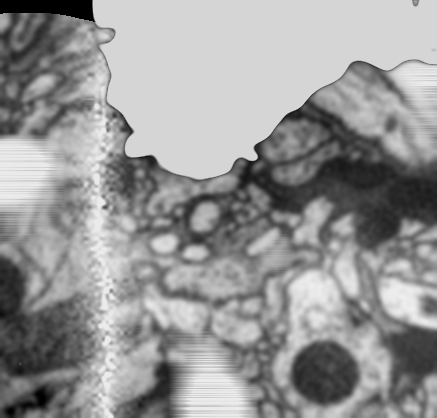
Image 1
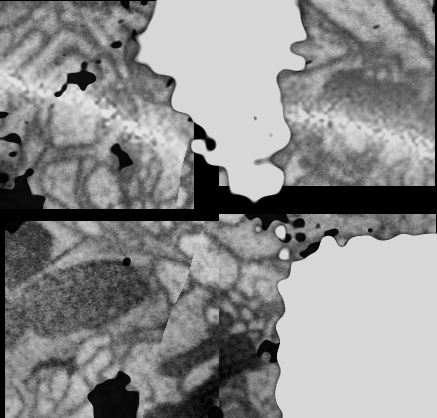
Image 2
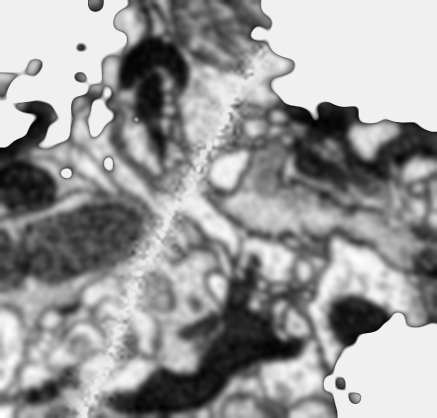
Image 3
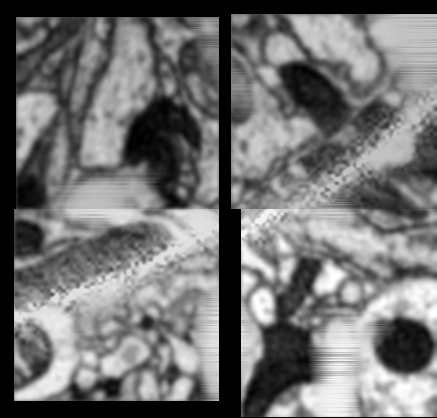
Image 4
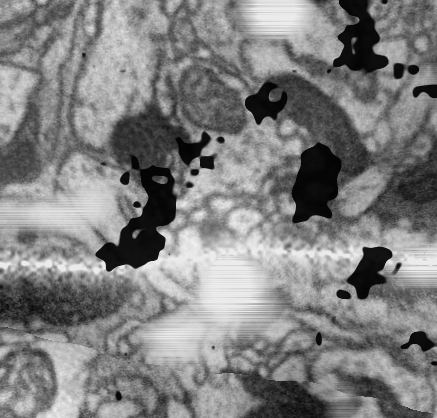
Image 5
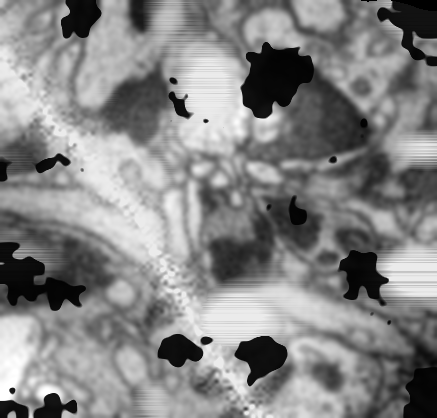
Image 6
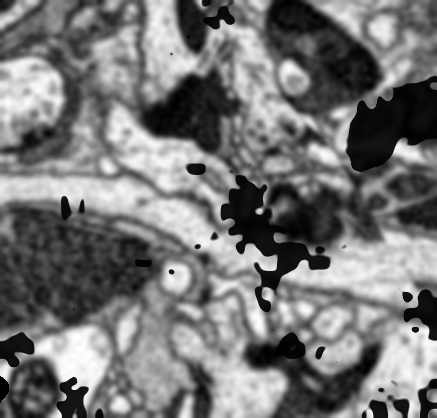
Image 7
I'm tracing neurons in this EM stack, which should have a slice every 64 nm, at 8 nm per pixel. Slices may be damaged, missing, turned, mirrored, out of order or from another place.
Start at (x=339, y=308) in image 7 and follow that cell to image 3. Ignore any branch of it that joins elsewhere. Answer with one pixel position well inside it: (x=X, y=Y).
(x=304, y=270)

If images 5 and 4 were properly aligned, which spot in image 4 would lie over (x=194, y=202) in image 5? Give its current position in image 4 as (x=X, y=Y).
(x=213, y=190)

